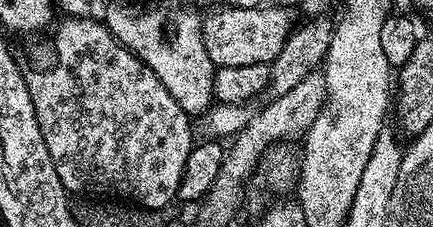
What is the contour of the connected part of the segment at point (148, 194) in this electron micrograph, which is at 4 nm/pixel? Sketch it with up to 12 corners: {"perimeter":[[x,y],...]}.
{"perimeter":[[94,17],[31,51],[68,193],[163,211],[192,116]]}

